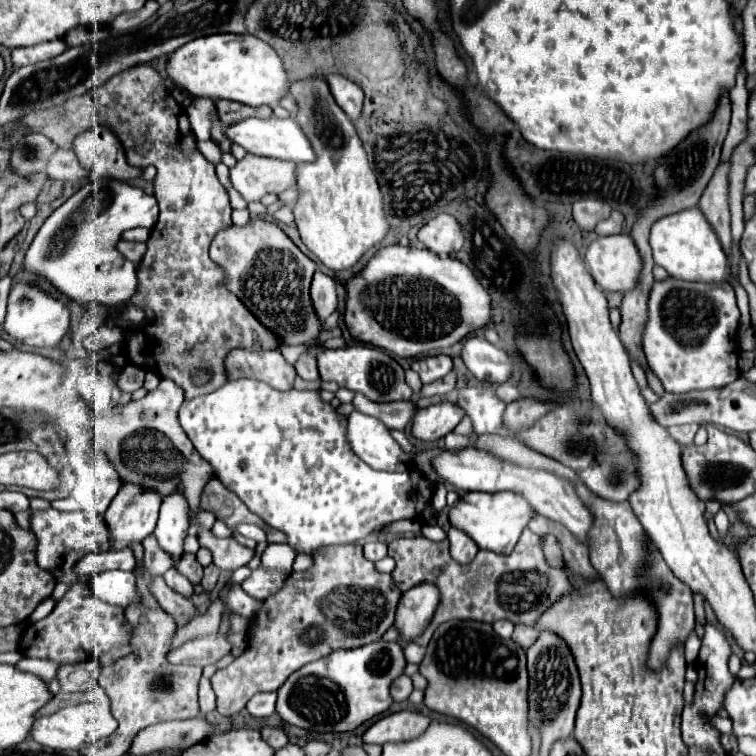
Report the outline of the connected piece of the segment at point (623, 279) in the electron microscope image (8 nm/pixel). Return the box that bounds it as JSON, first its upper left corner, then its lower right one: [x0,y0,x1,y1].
[586,234,642,292]

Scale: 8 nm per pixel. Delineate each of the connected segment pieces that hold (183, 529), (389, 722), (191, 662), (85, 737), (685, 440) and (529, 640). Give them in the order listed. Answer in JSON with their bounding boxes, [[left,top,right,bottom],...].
[[154,492,190,562],[362,712,430,744],[168,634,230,666],[32,704,116,750],[670,424,698,446],[512,624,540,648]]

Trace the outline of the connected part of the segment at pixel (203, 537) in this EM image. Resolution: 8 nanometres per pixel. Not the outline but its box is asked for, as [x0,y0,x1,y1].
[198,530,256,572]

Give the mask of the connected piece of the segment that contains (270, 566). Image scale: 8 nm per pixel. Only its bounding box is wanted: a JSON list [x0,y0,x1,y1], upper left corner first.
[262,544,296,572]

